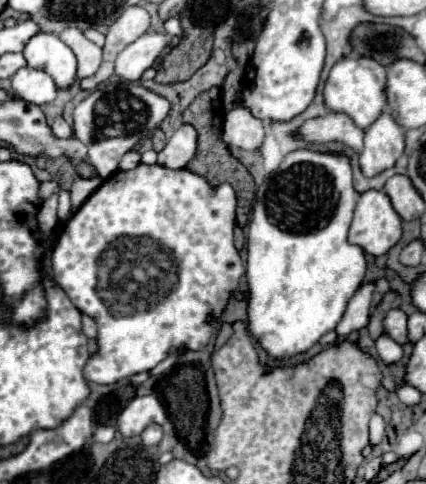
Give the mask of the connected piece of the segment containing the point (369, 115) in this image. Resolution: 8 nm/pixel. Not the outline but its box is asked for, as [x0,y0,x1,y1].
[322,58,386,130]

